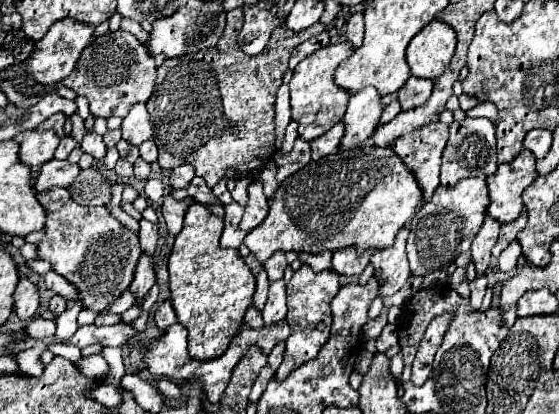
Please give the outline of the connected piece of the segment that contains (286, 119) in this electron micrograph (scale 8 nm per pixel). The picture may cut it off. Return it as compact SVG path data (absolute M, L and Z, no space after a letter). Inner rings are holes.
M281 84L277 88L277 100L275 100L275 146L277 146L277 150L281 148L283 134L285 134L289 122L291 122L289 88L287 88L287 84Z

